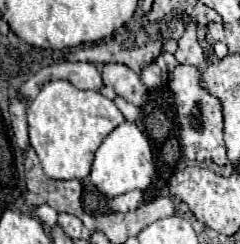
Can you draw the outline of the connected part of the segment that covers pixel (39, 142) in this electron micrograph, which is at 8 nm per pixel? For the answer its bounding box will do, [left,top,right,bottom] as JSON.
[28,81,124,179]

